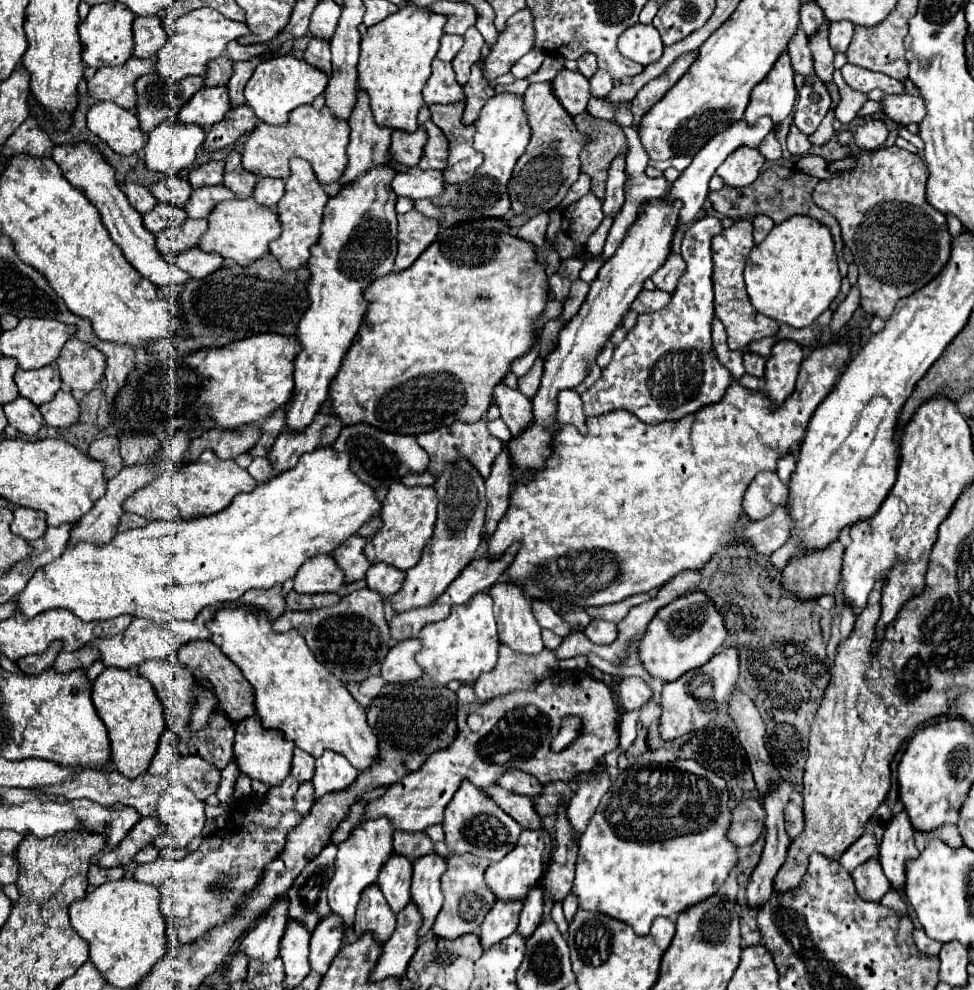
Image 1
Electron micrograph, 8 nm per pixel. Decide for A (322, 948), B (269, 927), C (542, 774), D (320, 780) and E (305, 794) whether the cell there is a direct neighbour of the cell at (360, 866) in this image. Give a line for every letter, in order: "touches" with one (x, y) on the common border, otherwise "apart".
A: touches (341, 923)
B: apart
C: touches (379, 817)
D: apart
E: apart

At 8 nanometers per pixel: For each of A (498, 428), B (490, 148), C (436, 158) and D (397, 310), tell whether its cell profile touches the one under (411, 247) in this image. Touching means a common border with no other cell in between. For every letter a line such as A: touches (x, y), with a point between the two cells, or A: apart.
A: apart
B: touches (427, 216)
C: apart
D: touches (420, 254)

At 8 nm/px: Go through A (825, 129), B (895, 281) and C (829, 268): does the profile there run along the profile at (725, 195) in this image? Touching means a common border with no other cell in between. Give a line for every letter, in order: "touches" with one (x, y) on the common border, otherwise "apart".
A: apart
B: touches (827, 212)
C: touches (829, 232)

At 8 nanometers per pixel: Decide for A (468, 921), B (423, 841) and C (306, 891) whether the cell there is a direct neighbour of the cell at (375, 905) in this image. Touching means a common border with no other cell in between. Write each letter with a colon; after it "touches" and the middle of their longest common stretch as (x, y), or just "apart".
A: apart
B: apart
C: apart

